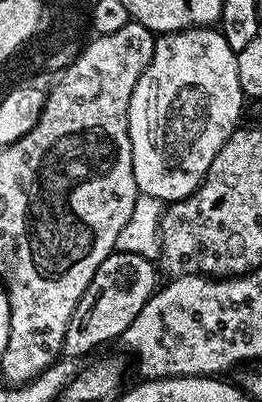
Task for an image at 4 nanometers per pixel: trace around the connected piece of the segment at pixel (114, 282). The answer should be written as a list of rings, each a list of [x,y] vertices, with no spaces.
[[[115,252],[109,254],[96,268],[96,276],[92,276],[92,284],[80,296],[76,304],[76,312],[72,312],[72,320],[68,324],[68,332],[64,336],[62,354],[75,360],[81,354],[93,355],[97,346],[105,342],[121,339],[124,331],[136,320],[140,308],[151,298],[156,289],[154,283],[154,266],[151,259],[136,256],[132,252]]]

